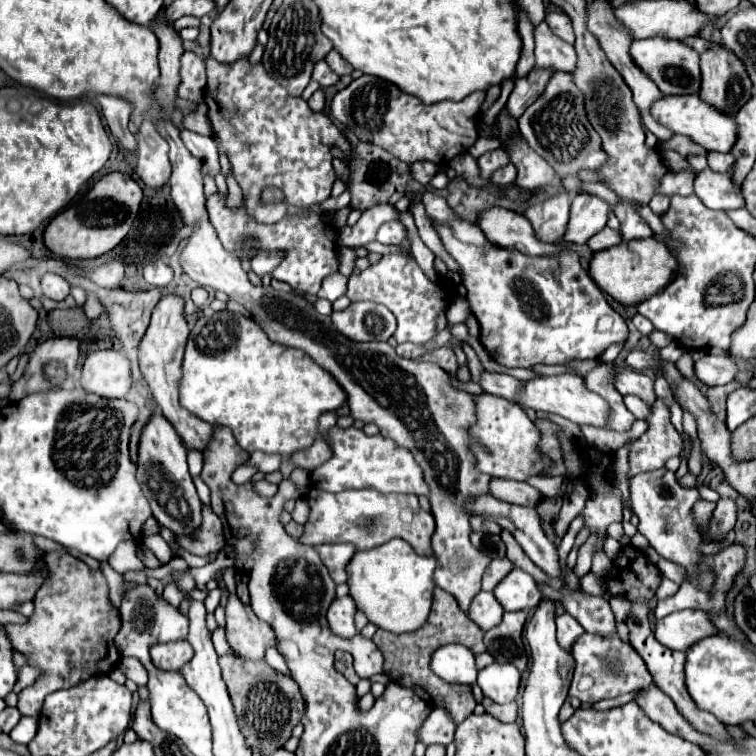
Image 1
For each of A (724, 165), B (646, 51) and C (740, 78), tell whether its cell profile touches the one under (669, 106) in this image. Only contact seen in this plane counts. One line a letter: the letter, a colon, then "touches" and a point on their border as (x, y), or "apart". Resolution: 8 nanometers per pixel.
A: touches (718, 150)
B: touches (680, 94)
C: touches (714, 105)

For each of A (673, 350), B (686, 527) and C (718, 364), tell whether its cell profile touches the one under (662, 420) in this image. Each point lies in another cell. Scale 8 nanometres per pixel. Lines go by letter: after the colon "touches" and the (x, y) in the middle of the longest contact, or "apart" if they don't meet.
A: apart
B: touches (647, 471)
C: apart

